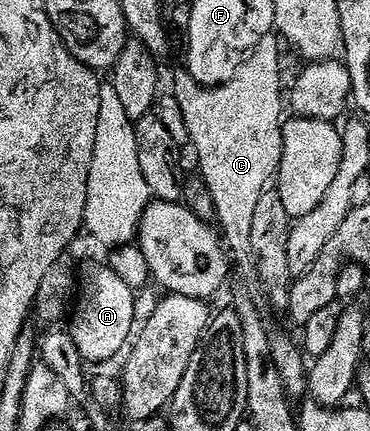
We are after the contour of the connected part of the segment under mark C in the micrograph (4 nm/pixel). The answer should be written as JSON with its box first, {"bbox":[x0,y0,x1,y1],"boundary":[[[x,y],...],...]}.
{"bbox":[171,36,283,236],"boundary":[[[273,36],[264,38],[237,75],[221,86],[201,86],[185,68],[181,68],[173,78],[171,94],[176,98],[179,112],[183,112],[183,120],[187,123],[189,146],[197,153],[197,166],[201,169],[199,178],[211,192],[215,220],[221,224],[219,230],[222,235],[247,236],[251,232],[259,198],[270,189],[276,179],[277,169],[281,167],[283,90],[281,94],[281,50],[276,41],[278,39]]]}

